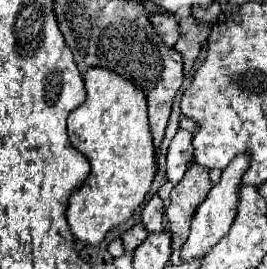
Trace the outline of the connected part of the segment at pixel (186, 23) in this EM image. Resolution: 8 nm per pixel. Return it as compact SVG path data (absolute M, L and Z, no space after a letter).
M184 17L178 21L180 25L180 39L176 41L174 49L182 55L184 59L184 73L188 75L192 71L192 65L200 53L202 43L208 39L210 35L210 25L206 27L198 27L194 17Z

